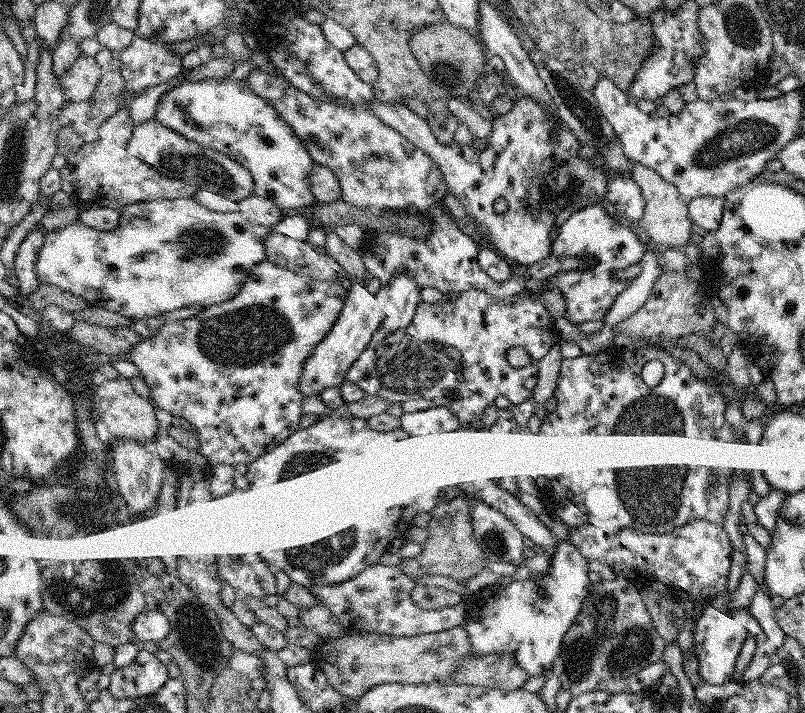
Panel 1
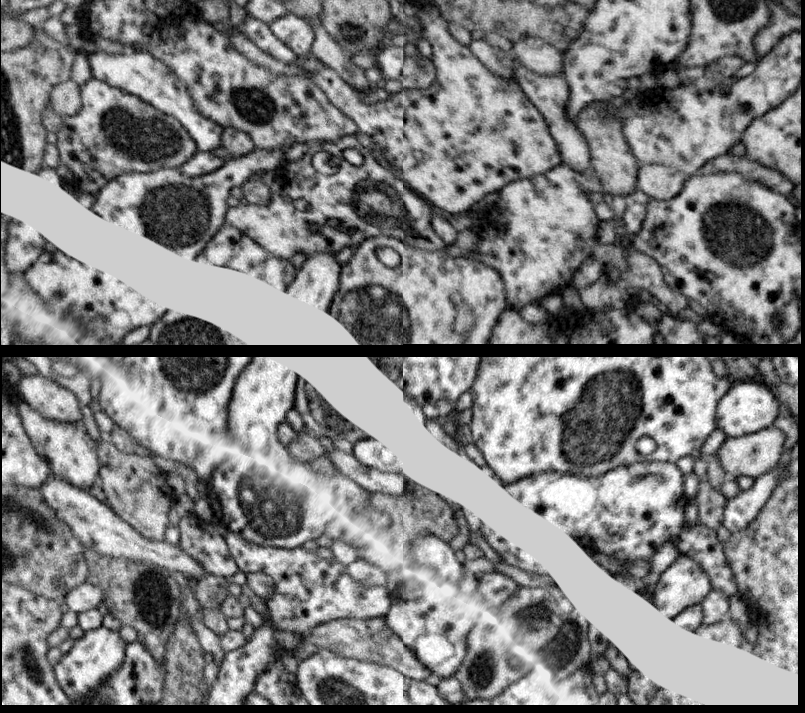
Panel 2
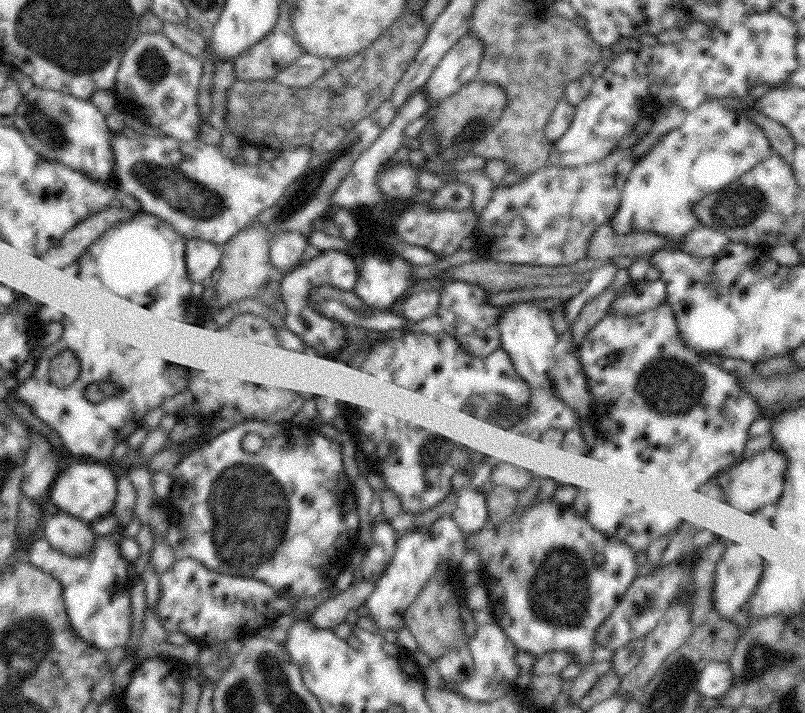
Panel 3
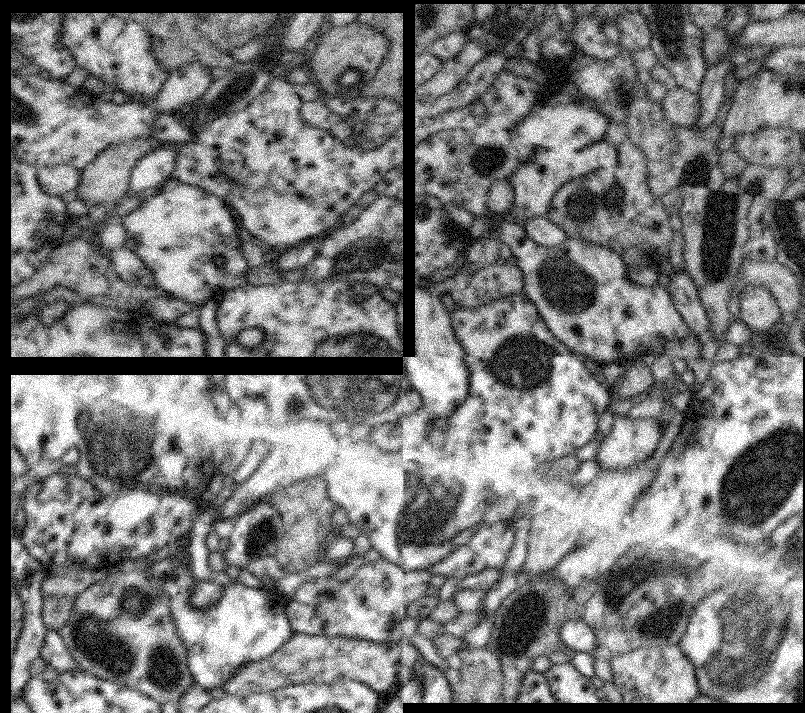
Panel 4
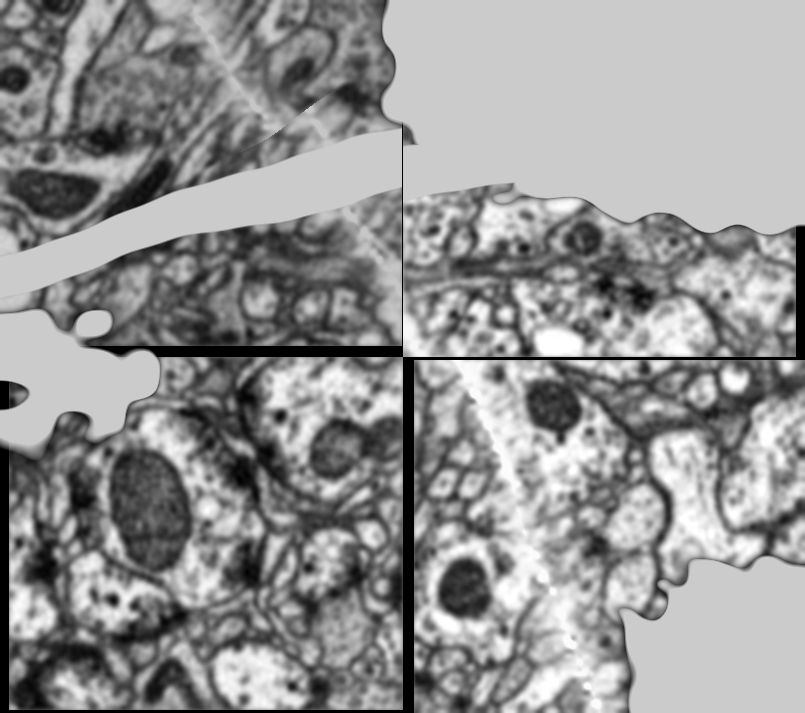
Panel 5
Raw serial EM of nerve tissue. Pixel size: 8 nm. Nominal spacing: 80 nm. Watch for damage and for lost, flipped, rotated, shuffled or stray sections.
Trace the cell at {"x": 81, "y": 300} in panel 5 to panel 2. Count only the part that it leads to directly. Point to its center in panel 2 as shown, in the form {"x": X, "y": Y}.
{"x": 661, "y": 183}

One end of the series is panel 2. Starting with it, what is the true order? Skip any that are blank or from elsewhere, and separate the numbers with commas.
2, 4, 1, 3, 5

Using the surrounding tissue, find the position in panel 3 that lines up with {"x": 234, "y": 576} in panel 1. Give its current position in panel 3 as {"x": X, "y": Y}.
{"x": 638, "y": 625}

